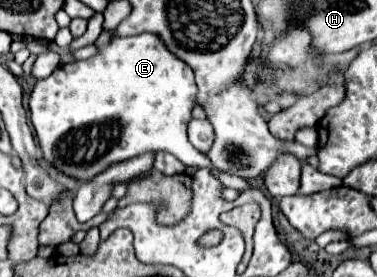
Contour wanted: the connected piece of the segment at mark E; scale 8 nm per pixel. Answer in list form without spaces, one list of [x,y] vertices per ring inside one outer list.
[[[155,33],[111,37],[97,55],[59,65],[49,77],[39,79],[29,97],[41,157],[67,177],[87,183],[115,163],[143,153],[167,151],[183,165],[211,169],[223,185],[239,193],[251,184],[236,175],[217,171],[187,139],[187,125],[197,107],[193,69],[173,55]]]

